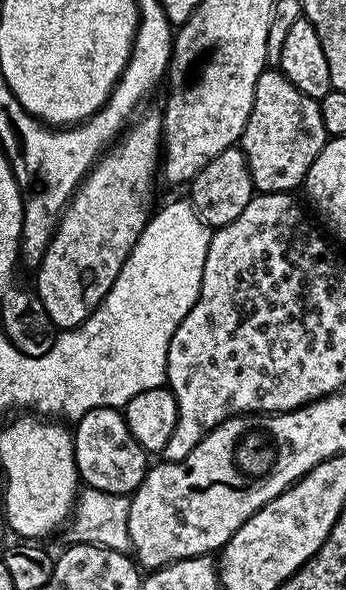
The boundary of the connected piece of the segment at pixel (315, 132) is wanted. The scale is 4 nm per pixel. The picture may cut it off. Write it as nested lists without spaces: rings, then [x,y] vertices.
[[[268,67],[258,75],[254,103],[238,147],[246,155],[252,187],[256,193],[286,193],[303,182],[314,159],[329,140],[322,123],[320,102],[308,97],[279,68]]]

